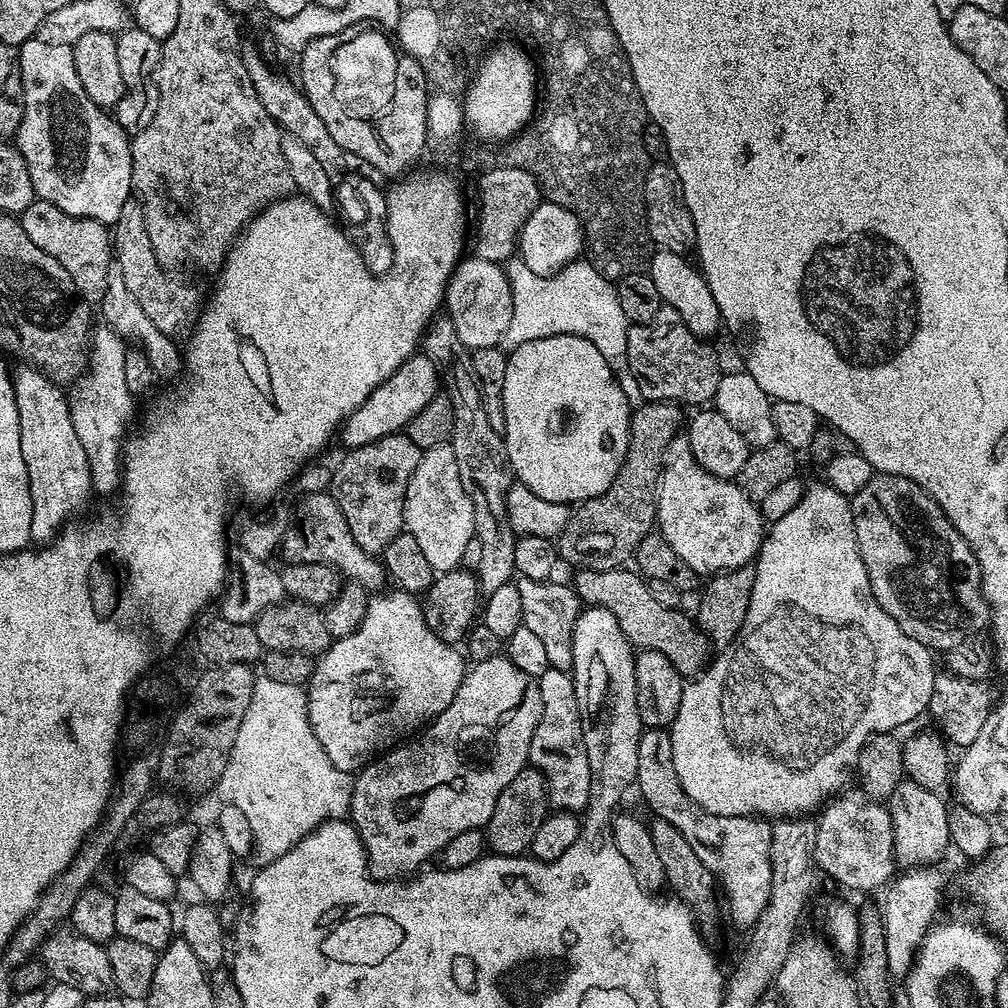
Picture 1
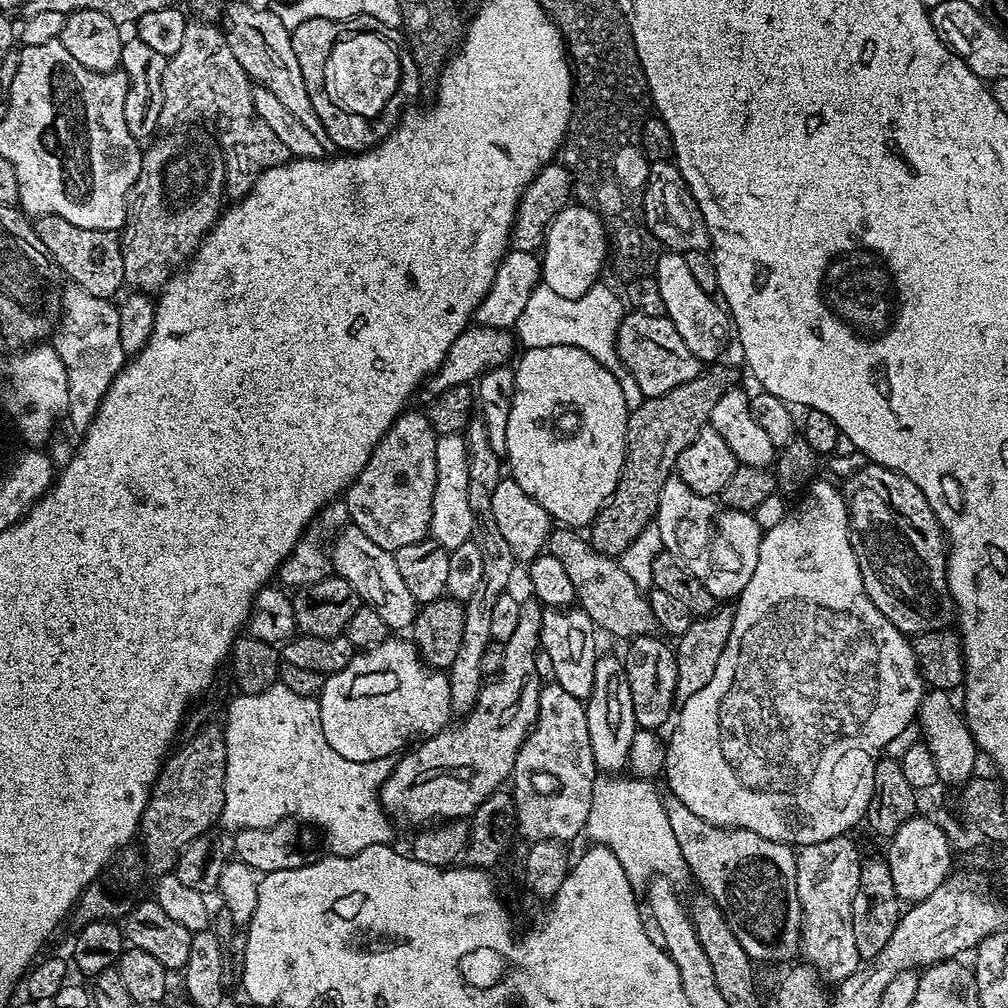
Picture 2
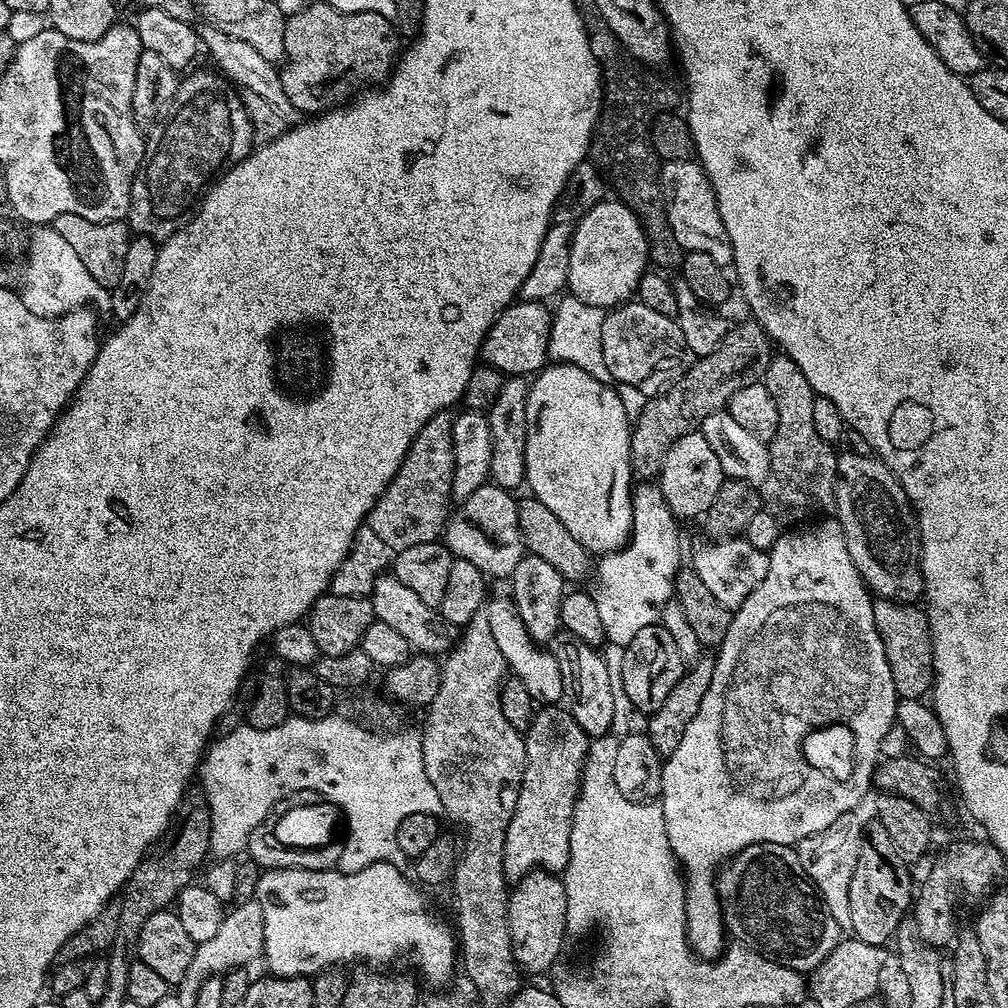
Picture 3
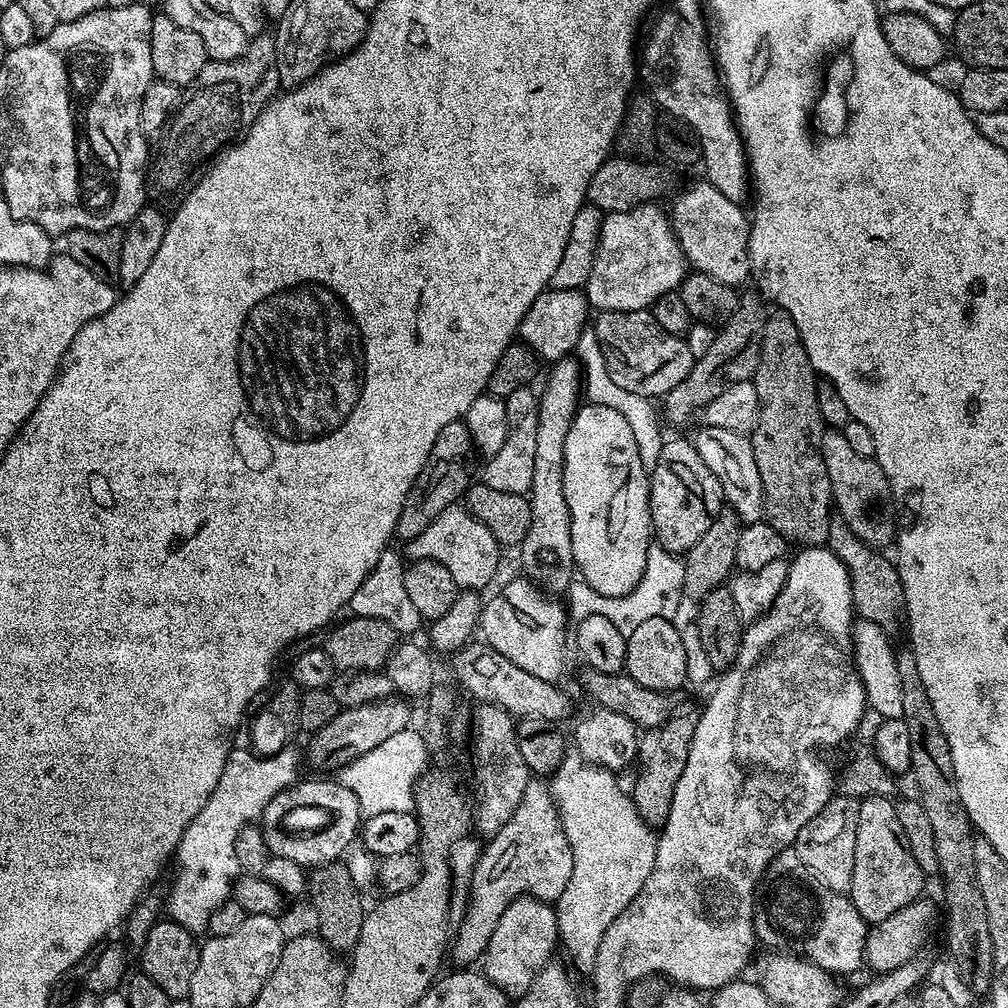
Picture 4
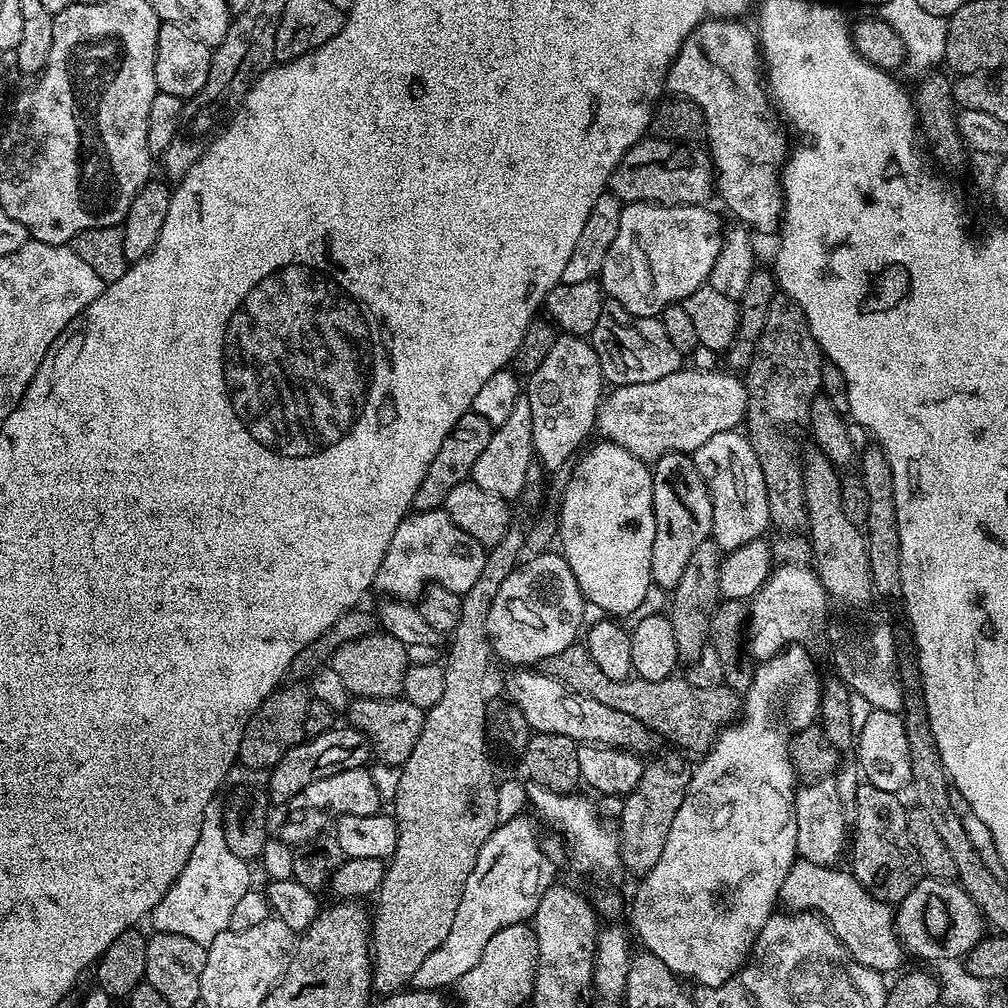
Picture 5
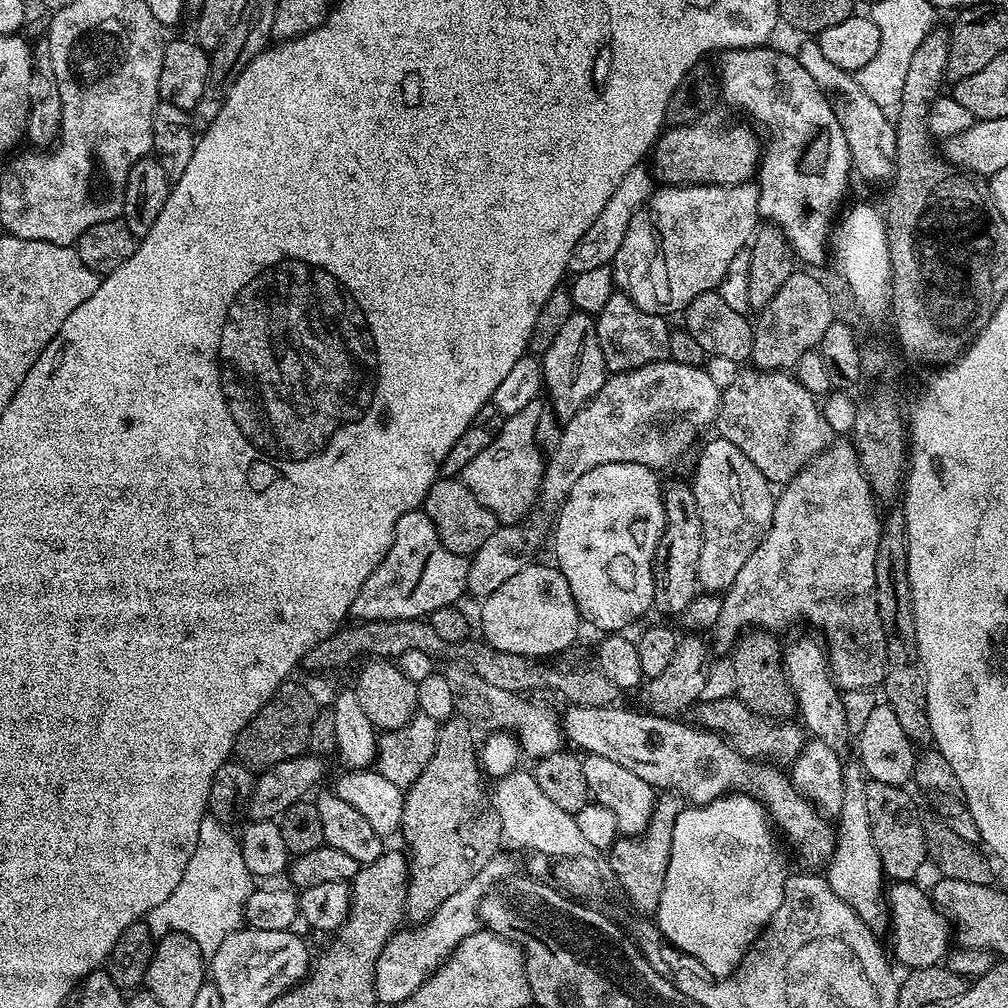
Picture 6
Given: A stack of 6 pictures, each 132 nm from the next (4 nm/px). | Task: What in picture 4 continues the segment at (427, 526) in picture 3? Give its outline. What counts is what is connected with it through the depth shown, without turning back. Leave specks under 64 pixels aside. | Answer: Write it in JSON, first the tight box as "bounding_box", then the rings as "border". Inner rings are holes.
{"bounding_box":[396,420,478,542],"border":[[[463,420],[450,422],[450,426],[442,426],[438,434],[438,439],[434,442],[434,450],[430,450],[430,458],[418,474],[406,502],[402,506],[402,514],[398,518],[396,527],[396,536],[401,541],[407,542],[418,538],[446,506],[457,503],[468,490],[468,485],[473,483],[472,459],[477,459],[478,453],[475,446],[472,445],[472,439],[468,437],[468,427]]]}

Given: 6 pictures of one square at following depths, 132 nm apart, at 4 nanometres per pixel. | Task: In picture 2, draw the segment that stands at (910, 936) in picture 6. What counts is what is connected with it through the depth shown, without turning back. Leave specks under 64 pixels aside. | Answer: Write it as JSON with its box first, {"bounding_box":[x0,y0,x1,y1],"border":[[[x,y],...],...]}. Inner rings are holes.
{"bounding_box":[663,794,800,961],"border":[[[671,794],[663,797],[666,819],[674,830],[674,838],[682,850],[682,858],[687,871],[700,882],[699,887],[708,893],[722,910],[734,938],[742,942],[742,950],[751,956],[753,961],[788,960],[800,950],[800,903],[796,889],[796,852],[787,844],[770,842],[762,834],[754,834],[741,828],[723,828],[698,818],[678,797]]]}

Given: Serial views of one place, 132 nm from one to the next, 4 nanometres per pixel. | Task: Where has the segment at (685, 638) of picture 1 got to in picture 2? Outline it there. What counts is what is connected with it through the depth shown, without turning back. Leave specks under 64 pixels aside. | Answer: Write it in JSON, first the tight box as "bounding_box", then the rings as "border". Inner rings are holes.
{"bounding_box":[546,526,658,638],"border":[[[556,526],[548,536],[546,545],[547,555],[558,558],[570,582],[574,582],[579,607],[584,609],[601,633],[609,632],[612,636],[627,638],[655,633],[658,625],[645,589],[639,588],[634,579],[626,574],[619,559],[594,550],[591,543],[580,535],[579,531],[567,526]]]}

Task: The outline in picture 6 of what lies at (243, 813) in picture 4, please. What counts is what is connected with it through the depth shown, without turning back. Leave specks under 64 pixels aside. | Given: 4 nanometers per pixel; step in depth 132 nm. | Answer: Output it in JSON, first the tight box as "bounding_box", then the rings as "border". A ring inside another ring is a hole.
{"bounding_box":[146,815,254,958],"border":[[[205,815],[198,830],[198,846],[194,846],[194,854],[190,857],[177,888],[171,892],[170,898],[166,898],[166,902],[154,906],[154,910],[150,910],[147,914],[146,923],[153,936],[159,938],[171,932],[181,932],[194,938],[194,942],[198,942],[205,957],[211,958],[231,932],[240,931],[244,924],[244,907],[254,891],[254,877],[250,874],[250,870],[246,870],[239,839],[228,832],[231,831],[218,823],[212,815]]]}

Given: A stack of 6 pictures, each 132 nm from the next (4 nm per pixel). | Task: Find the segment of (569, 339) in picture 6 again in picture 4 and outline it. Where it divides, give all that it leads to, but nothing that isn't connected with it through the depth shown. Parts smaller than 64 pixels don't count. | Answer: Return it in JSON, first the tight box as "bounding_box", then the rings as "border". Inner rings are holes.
{"bounding_box":[518,358,582,598],"border":[[[575,358],[555,361],[549,368],[552,369],[548,372],[544,392],[539,393],[534,482],[532,491],[527,493],[532,521],[526,538],[518,545],[518,553],[520,568],[524,571],[521,573],[547,595],[560,598],[567,593],[577,571],[570,538],[570,506],[566,506],[564,493],[564,455],[566,434],[570,434],[576,410],[582,403],[582,369],[579,360]]]}

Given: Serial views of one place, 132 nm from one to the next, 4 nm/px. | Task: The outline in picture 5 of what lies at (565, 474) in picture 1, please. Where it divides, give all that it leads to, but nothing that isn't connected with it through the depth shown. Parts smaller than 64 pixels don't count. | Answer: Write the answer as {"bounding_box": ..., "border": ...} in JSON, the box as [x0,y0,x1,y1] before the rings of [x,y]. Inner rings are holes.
{"bounding_box":[558,443,653,617],"border":[[[599,443],[575,461],[576,469],[564,488],[558,544],[560,540],[562,555],[585,601],[591,607],[593,604],[601,608],[604,611],[601,613],[609,617],[631,617],[653,587],[652,474],[649,465],[630,454],[630,450],[617,444]]]}

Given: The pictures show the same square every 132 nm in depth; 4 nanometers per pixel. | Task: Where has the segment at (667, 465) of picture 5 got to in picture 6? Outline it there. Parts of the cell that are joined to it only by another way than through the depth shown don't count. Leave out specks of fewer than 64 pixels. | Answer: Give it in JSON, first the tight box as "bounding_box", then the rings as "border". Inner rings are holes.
{"bounding_box":[652,480,702,617],"border":[[[672,480],[663,485],[664,498],[664,529],[656,547],[656,563],[654,570],[654,598],[652,608],[660,611],[664,616],[679,617],[698,595],[696,575],[698,574],[698,554],[702,554],[702,514],[698,514],[698,502],[692,493],[691,483]]]}

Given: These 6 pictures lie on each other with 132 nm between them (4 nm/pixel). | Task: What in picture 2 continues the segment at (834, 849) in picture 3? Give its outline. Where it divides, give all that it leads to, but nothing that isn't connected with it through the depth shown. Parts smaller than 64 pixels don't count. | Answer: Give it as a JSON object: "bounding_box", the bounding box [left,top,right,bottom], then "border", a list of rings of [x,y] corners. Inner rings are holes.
{"bounding_box":[796,834,862,982],"border":[[[848,834],[835,836],[826,842],[803,845],[796,852],[796,889],[802,917],[799,955],[828,982],[845,980],[862,966],[858,946],[854,943],[854,894],[858,890],[862,859],[852,838]]]}

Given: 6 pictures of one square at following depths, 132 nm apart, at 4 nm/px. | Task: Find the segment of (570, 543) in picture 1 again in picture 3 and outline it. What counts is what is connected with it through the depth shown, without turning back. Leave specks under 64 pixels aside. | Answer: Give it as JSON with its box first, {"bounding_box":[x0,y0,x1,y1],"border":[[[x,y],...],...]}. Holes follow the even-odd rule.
{"bounding_box":[630,319,774,481],"border":[[[745,319],[745,324],[733,323],[726,338],[714,354],[693,359],[691,366],[680,379],[668,385],[663,392],[645,399],[644,409],[632,424],[630,458],[633,477],[651,481],[659,477],[664,455],[686,434],[697,431],[710,418],[721,411],[738,390],[763,381],[774,355],[774,345],[764,332],[764,327],[755,320]]]}

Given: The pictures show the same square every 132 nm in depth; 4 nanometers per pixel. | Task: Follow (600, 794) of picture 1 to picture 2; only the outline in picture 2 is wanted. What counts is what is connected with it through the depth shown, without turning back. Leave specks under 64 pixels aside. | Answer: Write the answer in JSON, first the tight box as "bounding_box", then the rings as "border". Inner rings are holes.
{"bounding_box":[586,655,637,774],"border":[[[597,655],[594,666],[594,690],[586,701],[586,726],[590,734],[590,746],[594,750],[594,762],[597,769],[604,774],[620,774],[629,767],[628,751],[637,732],[634,718],[634,698],[630,698],[630,682],[626,678],[624,661],[619,655]]]}

